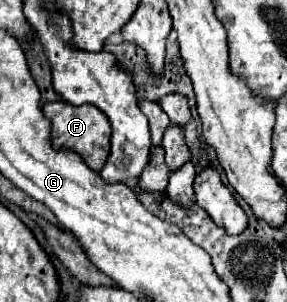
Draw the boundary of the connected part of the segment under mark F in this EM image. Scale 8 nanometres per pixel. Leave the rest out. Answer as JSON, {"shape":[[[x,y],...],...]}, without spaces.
{"shape":[[[49,102],[43,106],[43,114],[45,118],[51,120],[51,142],[55,148],[67,148],[67,150],[73,150],[77,152],[83,162],[99,172],[109,156],[109,140],[111,140],[111,126],[109,126],[109,120],[107,116],[95,108],[95,106],[89,106],[89,104],[83,104],[83,106],[73,106],[73,104],[67,104],[67,102]]]}

